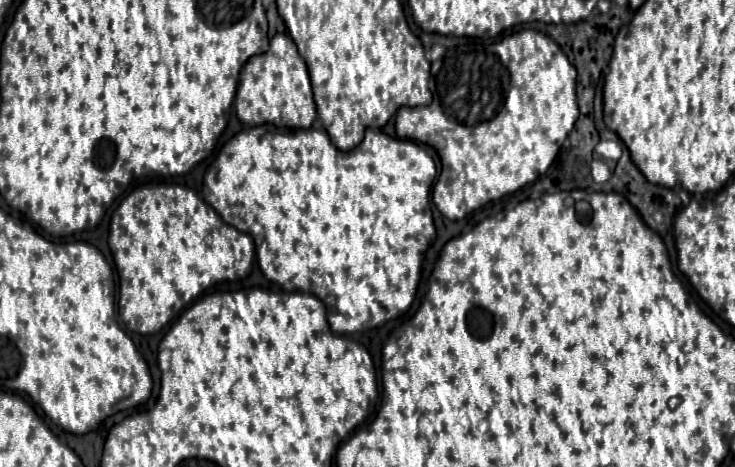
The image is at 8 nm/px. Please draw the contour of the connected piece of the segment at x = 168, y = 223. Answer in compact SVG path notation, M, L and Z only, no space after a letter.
M146 185L134 189L112 215L108 243L120 279L120 317L130 331L142 335L158 333L174 321L184 307L192 305L216 285L244 279L250 273L256 255L250 235L224 223L202 197L180 185Z

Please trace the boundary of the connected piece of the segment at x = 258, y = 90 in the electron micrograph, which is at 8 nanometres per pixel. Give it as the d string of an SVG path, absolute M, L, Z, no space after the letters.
M276 35L264 55L252 57L240 71L240 83L234 101L238 119L244 125L276 125L276 127L312 127L316 119L316 103L312 97L310 77L304 59L298 55L288 35Z

